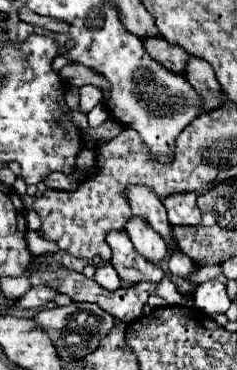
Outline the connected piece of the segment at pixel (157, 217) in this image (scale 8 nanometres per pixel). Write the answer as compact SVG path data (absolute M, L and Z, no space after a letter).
M143 185L129 187L127 189L127 199L131 203L133 215L143 217L167 241L171 253L179 251L175 247L175 239L173 239L173 225L167 219L167 211L165 211L161 199L149 187L143 187Z

